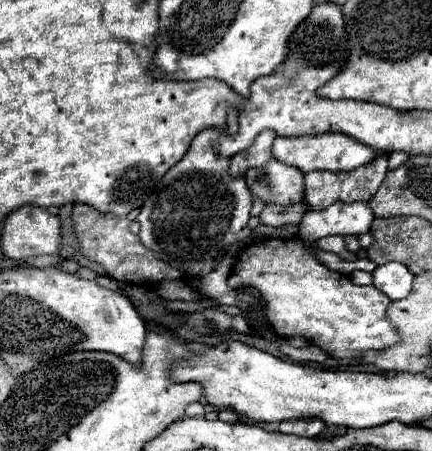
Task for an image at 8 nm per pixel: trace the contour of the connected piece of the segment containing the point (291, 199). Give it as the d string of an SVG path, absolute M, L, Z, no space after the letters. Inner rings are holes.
M269 159L261 169L249 169L245 173L247 187L253 197L259 197L263 203L273 203L289 207L303 201L305 173L293 165L285 165L277 159Z

